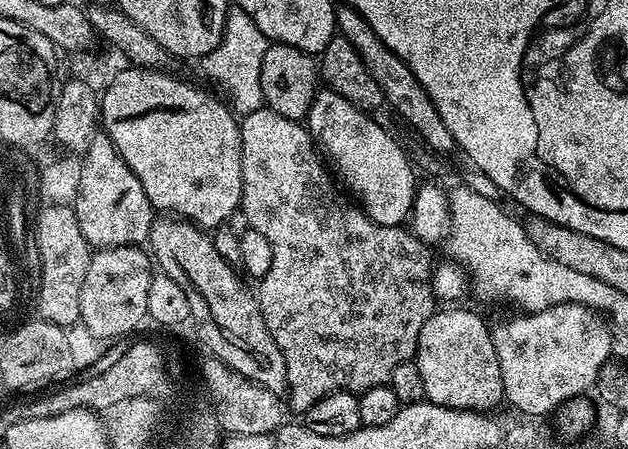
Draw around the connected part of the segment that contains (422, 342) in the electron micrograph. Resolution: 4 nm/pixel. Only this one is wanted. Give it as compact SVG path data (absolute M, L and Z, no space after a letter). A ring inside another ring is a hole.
M442 307L434 312L420 327L418 352L416 360L420 367L420 375L424 378L424 391L426 400L440 407L453 409L472 409L475 411L490 411L497 401L503 400L502 380L500 379L500 359L496 355L494 334L491 326L478 313L462 307Z

